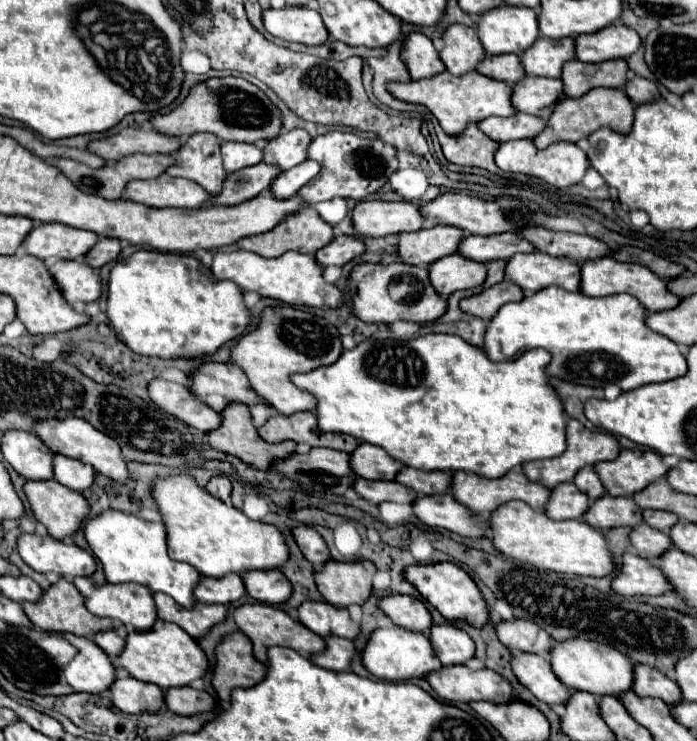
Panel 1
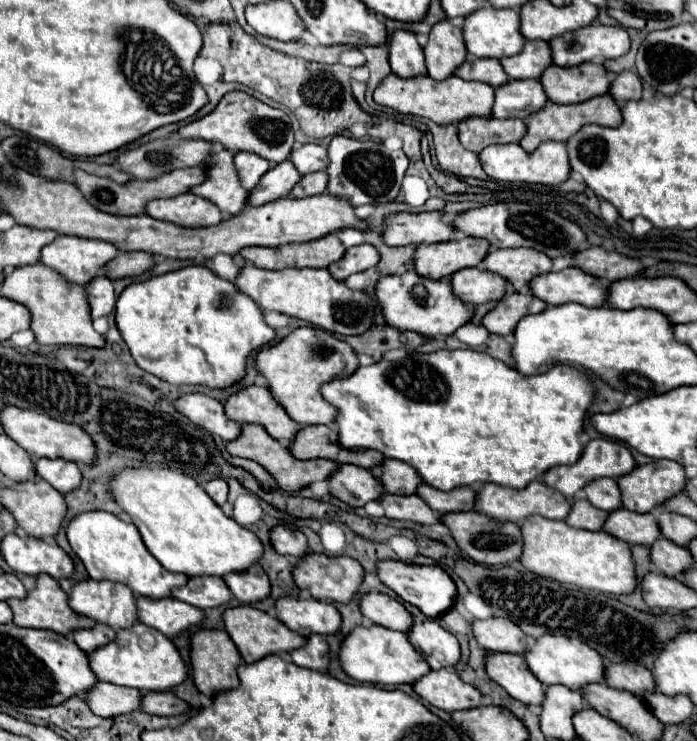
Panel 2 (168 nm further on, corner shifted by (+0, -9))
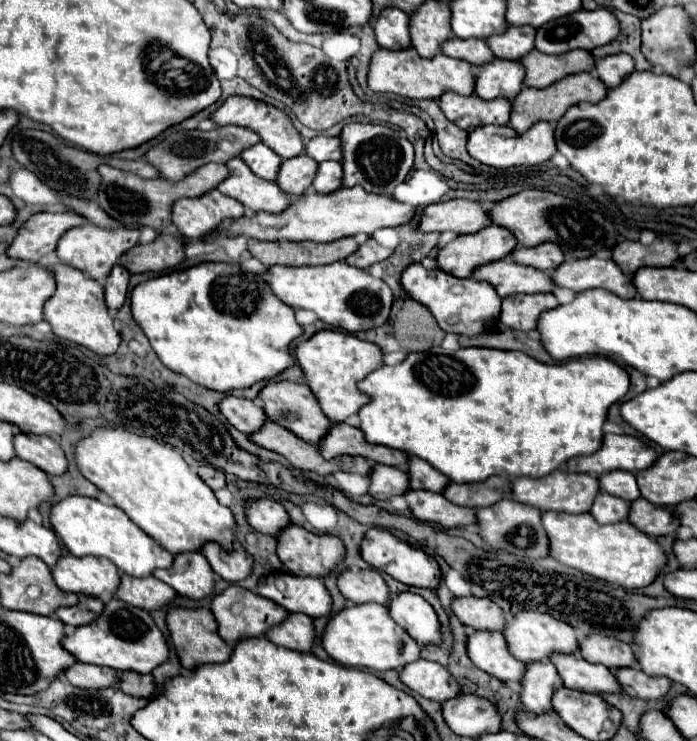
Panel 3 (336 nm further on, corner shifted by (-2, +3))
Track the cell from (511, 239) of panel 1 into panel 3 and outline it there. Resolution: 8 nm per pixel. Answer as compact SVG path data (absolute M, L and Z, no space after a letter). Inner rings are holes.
M543 242L535 248L515 248L515 252L511 252L511 256L507 256L509 260L517 262L517 264L525 264L525 266L533 266L537 270L555 270L561 262L563 262L563 252L557 244L551 242Z

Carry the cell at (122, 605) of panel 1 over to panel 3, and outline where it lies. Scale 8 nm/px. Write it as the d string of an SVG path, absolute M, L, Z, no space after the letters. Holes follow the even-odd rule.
M65 556L57 562L53 578L63 592L109 598L119 590L121 574L115 564L111 564L111 560L97 556Z

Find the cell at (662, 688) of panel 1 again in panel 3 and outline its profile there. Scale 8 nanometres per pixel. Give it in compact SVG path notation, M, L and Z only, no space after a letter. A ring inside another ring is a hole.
M589 634L583 642L581 642L581 656L587 662L593 664L603 664L611 670L619 670L619 668L631 668L637 664L637 658L631 650L629 644L617 640L617 638L609 638L603 634Z

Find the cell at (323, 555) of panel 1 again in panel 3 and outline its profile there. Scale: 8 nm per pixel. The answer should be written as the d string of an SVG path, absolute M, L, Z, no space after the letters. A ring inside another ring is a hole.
M271 498L251 500L251 504L247 506L247 520L257 532L263 532L269 536L277 536L279 530L291 524L291 518L285 512L285 508Z

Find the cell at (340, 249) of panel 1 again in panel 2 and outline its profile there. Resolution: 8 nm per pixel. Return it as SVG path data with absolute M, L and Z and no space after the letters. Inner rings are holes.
M361 244L361 246L347 248L345 256L337 264L331 264L327 270L333 274L335 280L345 280L355 272L363 272L377 266L379 260L381 260L381 254L377 252L375 246Z

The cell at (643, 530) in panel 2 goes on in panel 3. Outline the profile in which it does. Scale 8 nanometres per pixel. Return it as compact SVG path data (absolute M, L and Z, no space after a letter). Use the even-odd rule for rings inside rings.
M637 498L635 502L631 502L627 520L643 534L655 536L655 538L673 534L679 528L679 520L669 508L655 506L645 498Z

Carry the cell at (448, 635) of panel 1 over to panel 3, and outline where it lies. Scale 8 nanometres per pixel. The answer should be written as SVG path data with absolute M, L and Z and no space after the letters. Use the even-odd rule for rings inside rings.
M403 592L399 596L393 596L389 602L389 614L421 646L441 644L443 634L439 616L433 606L419 594Z

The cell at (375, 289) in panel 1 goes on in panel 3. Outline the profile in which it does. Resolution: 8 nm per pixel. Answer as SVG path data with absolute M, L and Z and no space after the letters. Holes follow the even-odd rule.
M411 264L403 270L401 284L409 298L431 310L433 318L445 332L477 336L485 330L491 330L501 312L501 298L491 284L477 282L473 278L455 278L439 268L427 270L421 264Z

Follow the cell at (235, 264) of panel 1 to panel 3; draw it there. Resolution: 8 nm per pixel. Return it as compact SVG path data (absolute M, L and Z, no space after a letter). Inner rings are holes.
M333 262L327 266L299 266L299 268L295 268L295 266L271 266L265 272L265 282L269 284L271 290L275 290L275 296L279 296L279 300L283 300L287 306L311 310L317 314L319 320L323 320L331 326L339 326L339 328L353 332L353 334L385 324L389 310L391 310L391 304L393 304L393 294L383 280L369 276L365 270L353 268L347 262Z

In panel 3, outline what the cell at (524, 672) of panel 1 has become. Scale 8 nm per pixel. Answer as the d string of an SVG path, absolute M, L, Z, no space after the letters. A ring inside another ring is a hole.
M473 632L467 638L467 652L477 668L501 682L519 682L519 676L523 676L525 664L511 656L501 632Z

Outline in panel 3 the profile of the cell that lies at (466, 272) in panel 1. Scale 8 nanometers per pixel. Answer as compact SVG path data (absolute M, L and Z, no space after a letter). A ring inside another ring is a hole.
M497 260L495 264L485 264L475 268L471 274L475 280L485 280L493 284L501 298L513 294L537 294L537 292L553 292L553 280L531 266L515 264L513 260Z

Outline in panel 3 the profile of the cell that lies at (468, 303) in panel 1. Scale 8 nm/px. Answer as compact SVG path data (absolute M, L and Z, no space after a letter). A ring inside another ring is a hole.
M551 292L511 296L511 298L507 296L507 300L503 300L501 304L499 322L505 324L507 328L529 332L529 330L535 330L539 314L555 306L557 306L557 298Z

